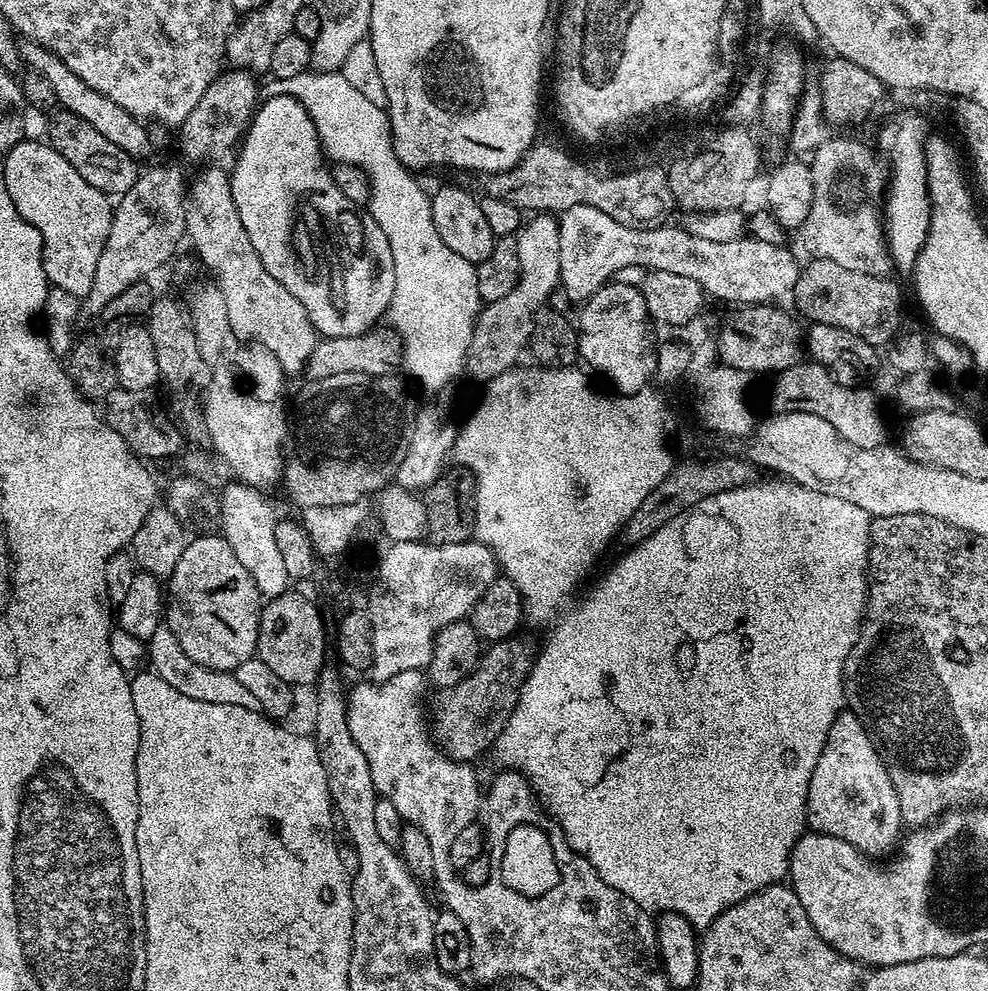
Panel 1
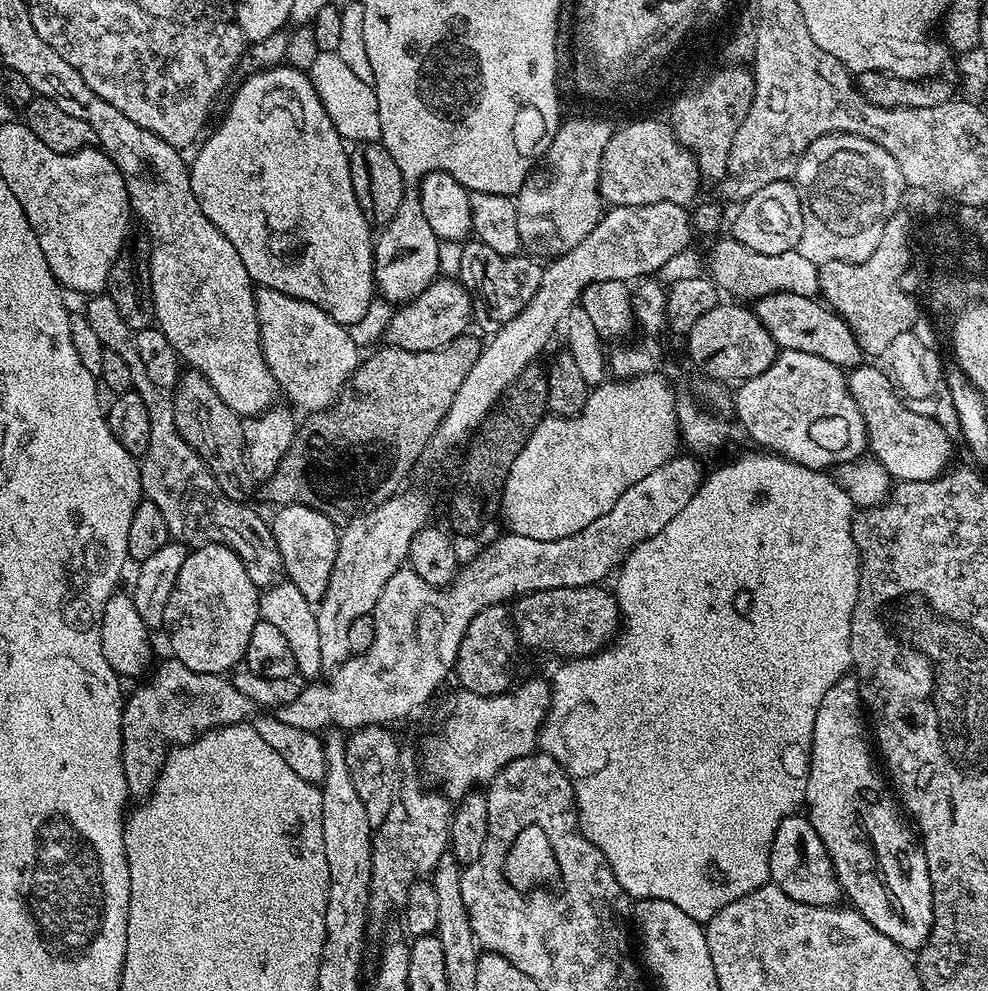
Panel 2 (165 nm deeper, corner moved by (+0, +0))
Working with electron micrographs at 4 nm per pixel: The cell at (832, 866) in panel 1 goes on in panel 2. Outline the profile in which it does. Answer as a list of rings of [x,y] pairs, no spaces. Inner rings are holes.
[[[793,814],[782,818],[770,846],[770,880],[787,896],[794,898],[794,902],[806,902],[810,906],[823,908],[831,908],[841,903],[840,883],[832,860],[807,815]]]

